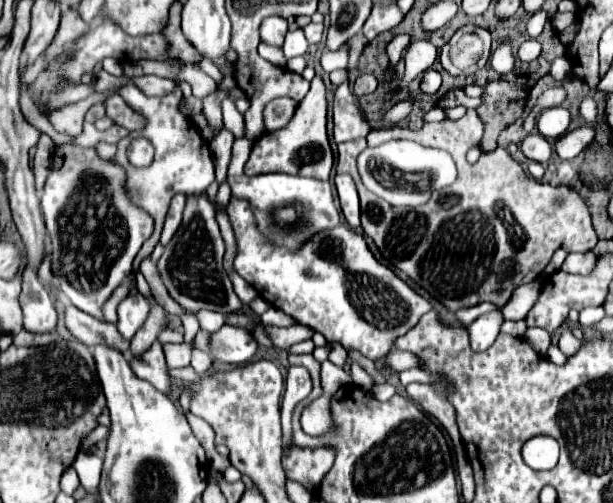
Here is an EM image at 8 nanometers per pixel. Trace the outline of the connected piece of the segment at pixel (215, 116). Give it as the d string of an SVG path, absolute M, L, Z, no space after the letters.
M217 90L215 94L207 96L207 100L203 100L203 114L205 114L205 118L207 118L207 124L209 124L211 132L213 132L213 136L217 136L217 134L219 134L219 130L223 128L221 106L219 106L223 98L227 98L225 90Z

